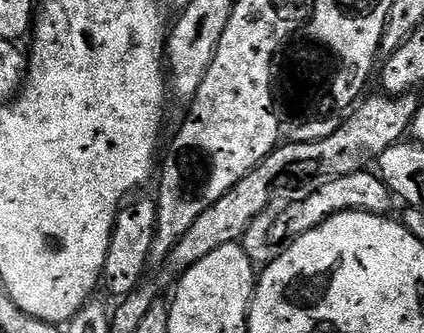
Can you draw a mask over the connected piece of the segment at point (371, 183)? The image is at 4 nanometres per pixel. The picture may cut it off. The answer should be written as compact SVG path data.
M374 171L331 177L321 182L315 189L318 190L308 194L303 201L294 201L291 205L284 206L283 209L278 199L271 200L265 211L246 228L246 235L240 244L245 249L246 254L250 256L251 261L255 263L274 261L297 237L312 231L317 225L324 223L337 213L357 211L386 215L391 212L390 208L396 204L396 198L387 187L386 182Z

